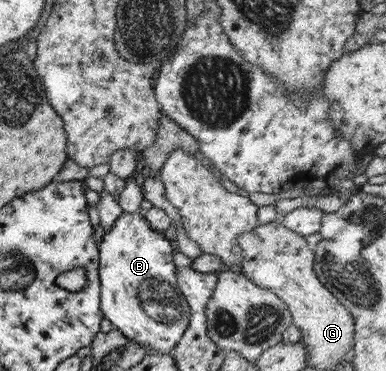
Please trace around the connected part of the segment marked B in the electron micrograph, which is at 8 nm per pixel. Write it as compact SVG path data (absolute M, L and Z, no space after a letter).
M142 211L122 212L106 233L101 233L98 248L99 312L131 340L147 349L149 354L167 354L181 339L189 324L189 310L176 288L176 268L173 264L173 248L165 239L166 233L153 230L144 219Z

